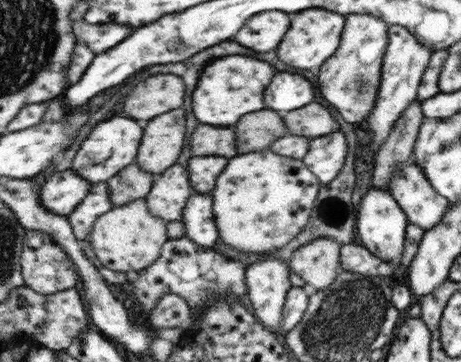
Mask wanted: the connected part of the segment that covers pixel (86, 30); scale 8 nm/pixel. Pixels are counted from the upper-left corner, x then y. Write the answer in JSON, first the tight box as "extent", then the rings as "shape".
{"extent":[74,21,132,54],"shape":[[[75,21],[74,31],[78,36],[78,42],[86,42],[93,52],[101,54],[111,48],[115,48],[125,39],[129,38],[132,28],[126,24],[110,22],[107,24],[89,24],[87,21]]]}

